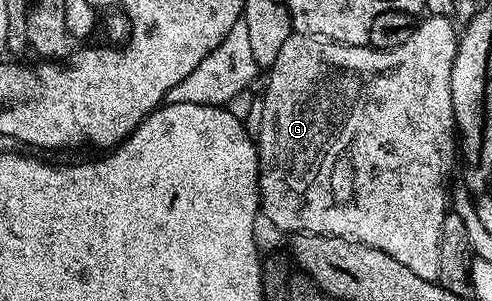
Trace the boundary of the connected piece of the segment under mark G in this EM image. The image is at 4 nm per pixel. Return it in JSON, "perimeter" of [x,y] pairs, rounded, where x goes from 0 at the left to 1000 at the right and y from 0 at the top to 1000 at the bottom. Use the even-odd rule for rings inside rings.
{"perimeter":[[[917,56],[909,60],[870,60],[862,76],[848,83],[837,103],[833,133],[799,166],[766,166],[754,150],[744,153],[697,153],[685,140],[663,140],[646,126],[620,126],[618,116],[596,110],[591,126],[573,146],[557,213],[543,236],[545,276],[537,286],[537,355],[528,365],[528,458],[524,445],[524,508],[528,518],[528,694],[535,721],[545,721],[569,764],[585,764],[587,781],[598,777],[661,777],[681,791],[709,791],[715,804],[734,804],[752,824],[768,824],[785,837],[785,850],[801,850],[809,877],[825,877],[833,904],[858,917],[870,937],[884,937],[890,917],[890,824],[894,821],[894,787],[898,784],[898,731],[915,684],[915,645],[907,621],[913,615],[911,575],[919,565],[919,535],[931,525],[931,435],[927,429],[927,389],[919,355],[919,309],[915,306],[915,239],[923,213],[927,183],[927,143],[931,136],[931,100]]]}

